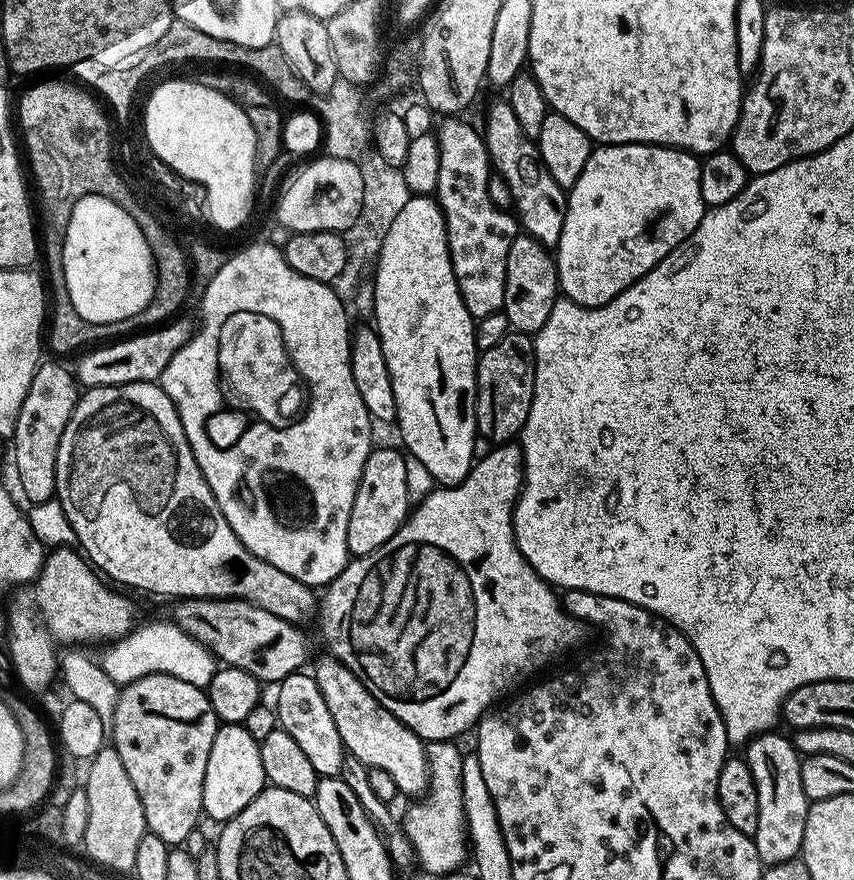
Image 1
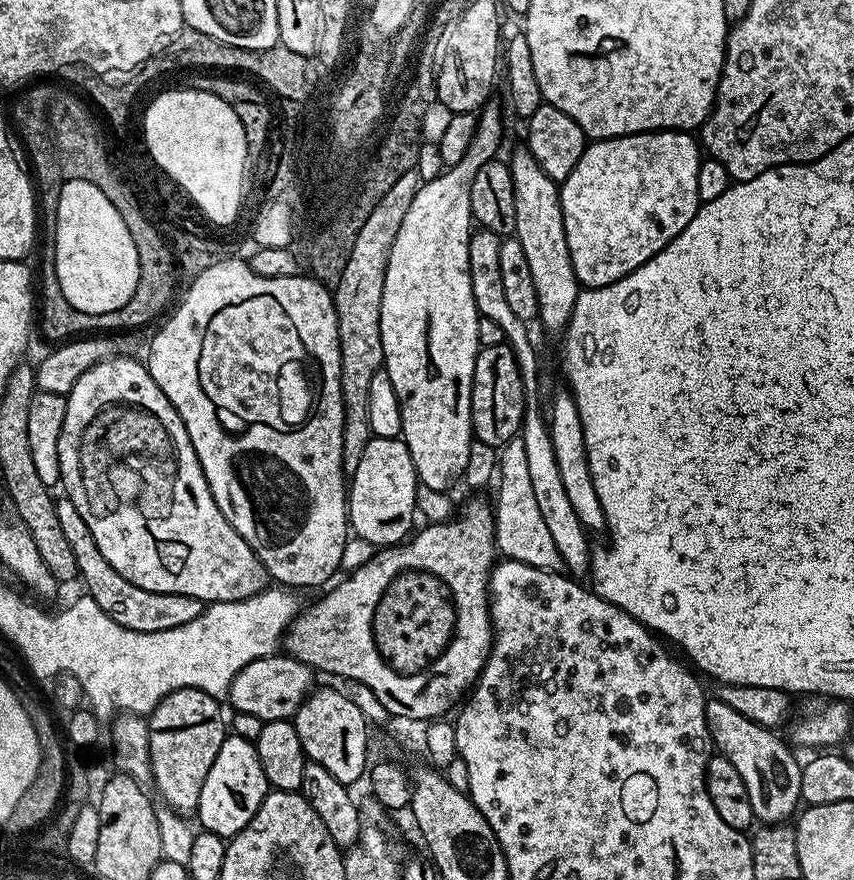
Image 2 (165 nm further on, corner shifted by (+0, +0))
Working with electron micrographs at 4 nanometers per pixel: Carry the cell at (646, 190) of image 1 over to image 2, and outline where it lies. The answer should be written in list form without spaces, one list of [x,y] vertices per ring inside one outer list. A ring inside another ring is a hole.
[[[639,132],[633,136],[614,136],[610,140],[598,140],[585,147],[582,158],[578,158],[578,166],[574,166],[574,170],[570,170],[568,177],[559,185],[566,242],[570,246],[570,262],[574,266],[577,281],[584,288],[610,286],[626,278],[626,274],[638,270],[650,258],[654,258],[654,254],[662,251],[674,237],[682,234],[682,230],[686,230],[690,218],[694,218],[702,203],[698,198],[698,166],[701,159],[702,148],[697,137],[687,132]]]

